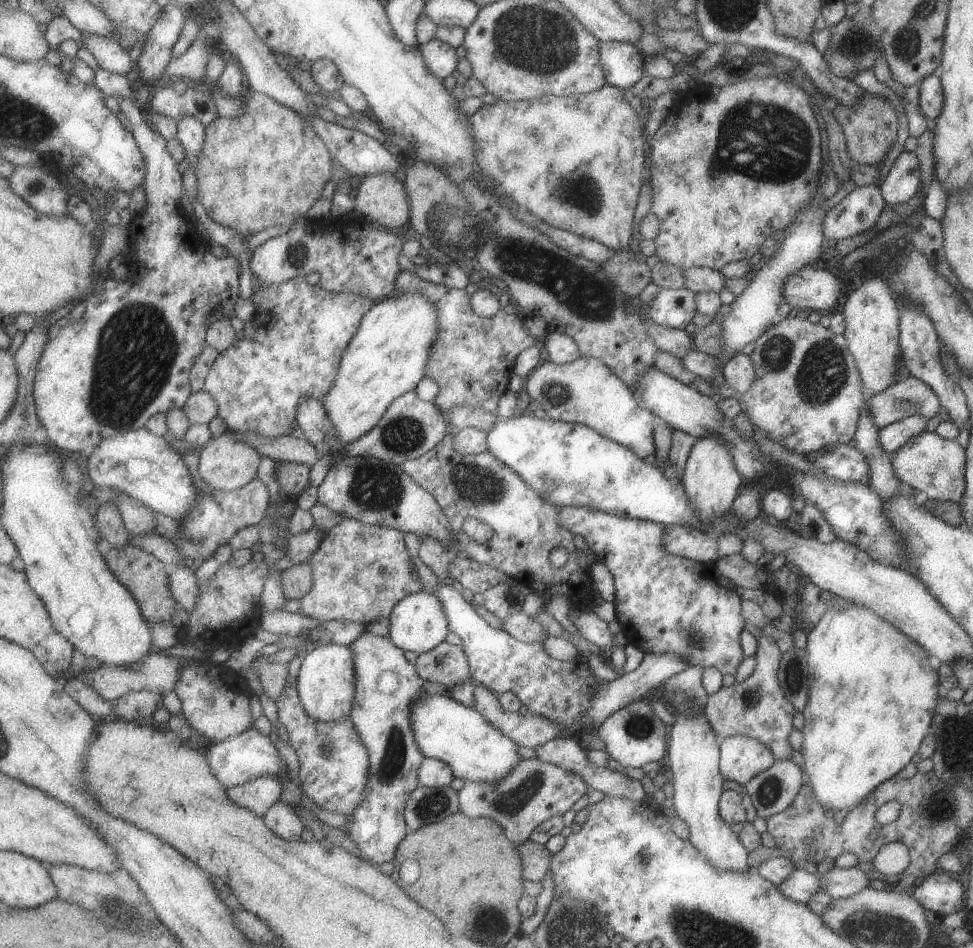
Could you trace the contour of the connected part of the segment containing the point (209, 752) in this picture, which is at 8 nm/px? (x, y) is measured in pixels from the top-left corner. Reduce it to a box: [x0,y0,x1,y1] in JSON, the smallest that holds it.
[203,728,289,788]

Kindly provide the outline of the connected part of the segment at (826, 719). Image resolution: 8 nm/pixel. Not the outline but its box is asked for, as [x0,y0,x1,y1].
[799,603,939,811]

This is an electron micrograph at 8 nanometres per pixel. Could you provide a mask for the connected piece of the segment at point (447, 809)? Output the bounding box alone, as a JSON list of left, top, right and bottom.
[406,785,460,831]

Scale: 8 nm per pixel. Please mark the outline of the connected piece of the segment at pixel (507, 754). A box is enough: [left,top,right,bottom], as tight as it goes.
[412,692,524,783]

